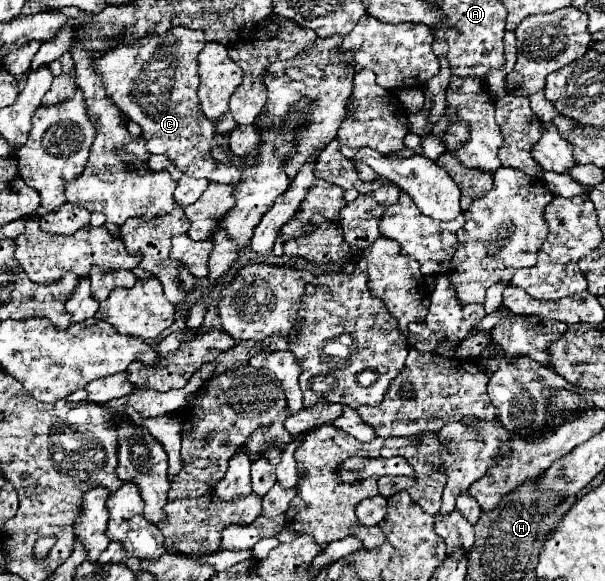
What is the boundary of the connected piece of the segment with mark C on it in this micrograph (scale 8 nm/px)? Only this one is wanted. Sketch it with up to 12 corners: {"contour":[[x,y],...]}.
{"contour":[[173,27],[97,61],[149,153],[237,185],[199,111],[203,31]]}

